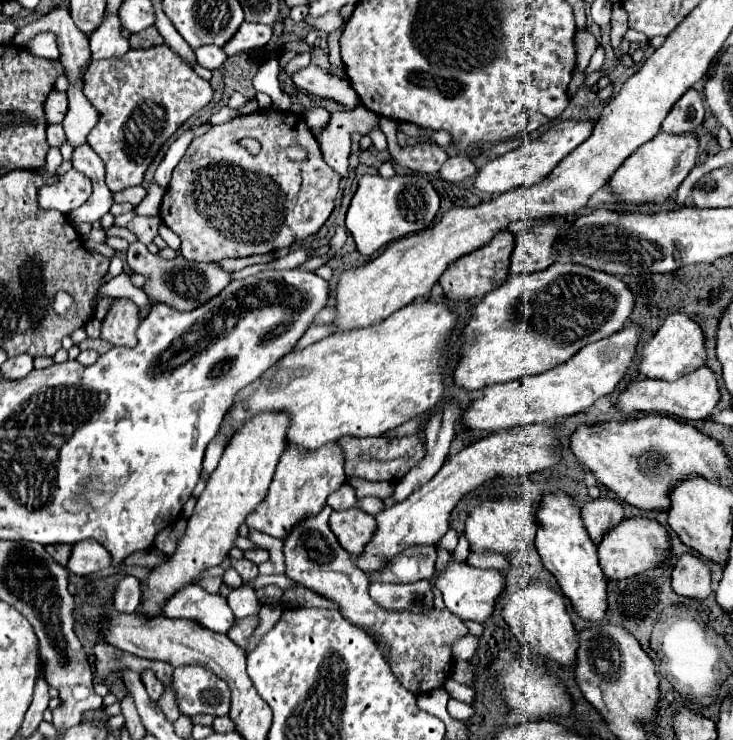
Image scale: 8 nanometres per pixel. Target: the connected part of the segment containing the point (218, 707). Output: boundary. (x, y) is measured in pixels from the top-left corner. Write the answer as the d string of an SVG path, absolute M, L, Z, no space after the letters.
M176 667L174 687L178 693L180 713L184 715L228 715L230 711L230 689L210 669Z

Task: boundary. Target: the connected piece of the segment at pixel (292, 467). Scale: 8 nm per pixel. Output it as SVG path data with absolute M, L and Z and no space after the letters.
M336 441L314 451L302 451L296 445L288 445L280 457L264 501L248 515L246 525L272 537L284 539L286 533L290 533L292 525L296 525L306 515L316 515L316 511L326 505L326 497L334 493L344 481L344 451Z

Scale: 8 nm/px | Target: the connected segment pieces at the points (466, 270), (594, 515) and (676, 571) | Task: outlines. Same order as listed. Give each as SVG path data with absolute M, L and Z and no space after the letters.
M502 229L484 247L480 247L468 255L462 255L454 263L450 263L446 273L440 277L440 285L446 293L446 297L452 301L482 299L488 291L496 289L500 283L506 281L508 271L510 271L512 251L514 251L514 235L508 229Z
M602 497L602 499L590 499L582 507L582 519L588 535L598 545L602 535L612 529L618 521L624 519L624 509L618 499Z
M682 553L672 569L672 589L678 595L706 599L712 593L712 571L700 555Z

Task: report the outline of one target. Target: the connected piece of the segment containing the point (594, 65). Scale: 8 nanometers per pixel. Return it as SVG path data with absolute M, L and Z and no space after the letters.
M598 47L596 49L596 53L592 55L592 59L590 59L590 65L586 67L586 77L588 75L592 75L594 71L598 71L600 67L602 67L602 63L604 63L604 49L602 47Z

